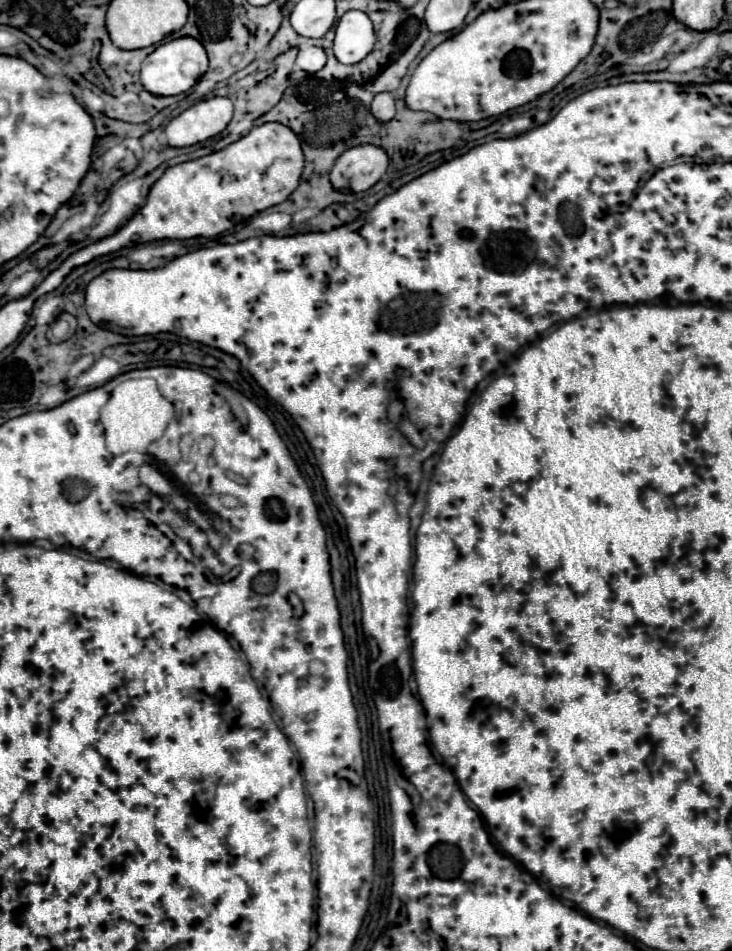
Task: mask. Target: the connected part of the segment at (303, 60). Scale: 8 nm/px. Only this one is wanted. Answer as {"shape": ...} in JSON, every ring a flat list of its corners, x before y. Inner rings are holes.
{"shape":[[307,47,307,49,301,49,297,55,297,65,307,73,317,73,319,69,323,69,325,61,327,61,327,55,321,47]]}

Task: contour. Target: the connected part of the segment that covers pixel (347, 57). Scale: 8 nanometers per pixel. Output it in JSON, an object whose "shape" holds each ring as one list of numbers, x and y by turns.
{"shape":[[347,11,335,29,335,57,345,63,353,65,359,63,369,55,375,45,375,33,371,19,363,11]]}

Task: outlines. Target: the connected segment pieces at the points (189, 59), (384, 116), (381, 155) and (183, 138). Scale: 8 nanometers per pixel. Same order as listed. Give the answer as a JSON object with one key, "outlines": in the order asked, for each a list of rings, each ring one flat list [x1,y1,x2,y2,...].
{"outlines":[[[181,37,159,45,151,55,145,57,141,67,141,83,153,95,179,95,191,89,205,71,207,71,207,53,203,45,193,37]],[[377,93,371,103,371,113,379,121,389,121,395,115,395,99,391,93]],[[357,145,355,149,347,149,347,153,343,153,343,157,339,157,339,161,335,161,335,165,331,169,331,185,337,191,343,191,343,189,367,191,369,187,373,187,383,177,383,173,387,171,387,165,389,165,389,157,381,147]],[[211,97,195,103,169,121,165,135,171,147,189,147,221,133,233,117,233,105,227,97]]]}

